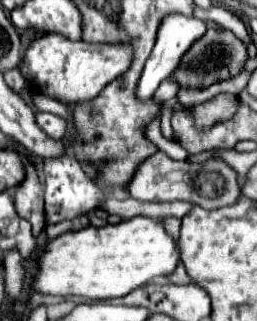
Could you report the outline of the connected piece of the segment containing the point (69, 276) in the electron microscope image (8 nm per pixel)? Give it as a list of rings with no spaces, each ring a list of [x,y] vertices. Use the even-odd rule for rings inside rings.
[[[139,215],[105,227],[89,225],[47,241],[37,259],[33,291],[41,295],[77,295],[93,301],[115,299],[149,283],[153,277],[173,273],[179,259],[179,245],[151,217]]]

